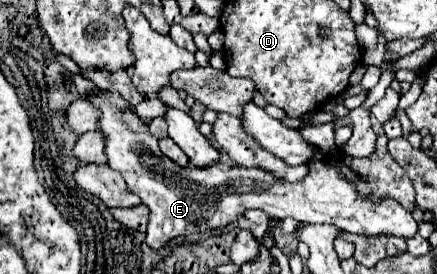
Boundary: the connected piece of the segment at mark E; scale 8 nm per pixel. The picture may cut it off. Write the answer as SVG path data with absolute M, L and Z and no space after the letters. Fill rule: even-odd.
M103 92L101 96L89 96L89 100L103 112L99 130L107 138L105 152L109 156L109 166L123 174L129 190L135 192L151 210L145 238L151 250L159 250L175 238L217 232L251 208L261 208L279 220L291 216L297 222L307 224L335 224L341 230L359 236L393 234L411 238L417 234L417 222L401 204L393 198L373 204L373 200L361 196L321 152L313 158L307 176L299 182L277 180L277 176L269 176L269 172L261 172L261 168L181 168L159 150L157 138L139 120L139 116L129 110L129 102L125 102L119 94ZM123 108L127 108L127 112L121 112Z

